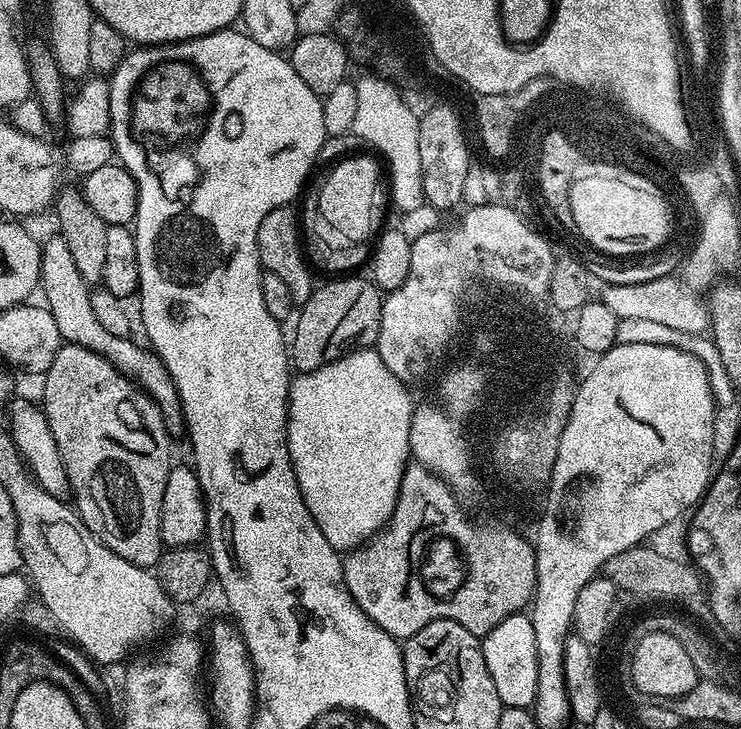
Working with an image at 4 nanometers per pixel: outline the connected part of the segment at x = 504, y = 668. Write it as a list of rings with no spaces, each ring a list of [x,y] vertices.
[[[516,612],[494,626],[482,638],[480,646],[486,658],[486,670],[494,678],[498,698],[505,708],[531,709],[538,694],[538,646],[534,646],[534,626],[531,615]]]

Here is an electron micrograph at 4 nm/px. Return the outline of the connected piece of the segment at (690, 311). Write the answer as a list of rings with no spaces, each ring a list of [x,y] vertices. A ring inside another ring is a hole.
[[[660,274],[653,280],[640,280],[637,284],[612,284],[602,293],[602,299],[610,310],[619,320],[626,318],[642,318],[652,324],[662,324],[666,326],[671,333],[686,332],[690,336],[696,336],[699,332],[707,333],[710,328],[710,309],[703,299],[696,292],[690,289],[683,279],[675,280],[672,274]]]

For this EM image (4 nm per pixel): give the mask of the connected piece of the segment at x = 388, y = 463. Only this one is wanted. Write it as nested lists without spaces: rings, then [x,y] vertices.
[[[362,348],[313,372],[301,372],[288,386],[288,453],[314,522],[337,550],[359,548],[387,524],[410,463],[410,422],[414,411],[409,385],[386,368],[372,348]]]

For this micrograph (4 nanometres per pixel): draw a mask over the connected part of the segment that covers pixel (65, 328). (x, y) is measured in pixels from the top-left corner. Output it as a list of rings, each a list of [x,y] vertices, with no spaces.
[[[52,232],[52,235],[47,239],[44,238],[41,243],[40,274],[42,293],[44,292],[48,300],[46,307],[54,316],[63,341],[86,346],[87,349],[102,354],[122,373],[136,380],[139,387],[144,389],[159,406],[160,413],[165,419],[179,419],[183,415],[180,407],[180,395],[165,364],[149,347],[136,344],[135,339],[111,334],[102,325],[102,322],[99,322],[94,310],[91,309],[90,286],[79,273],[78,266],[71,257],[70,246],[59,232]]]

